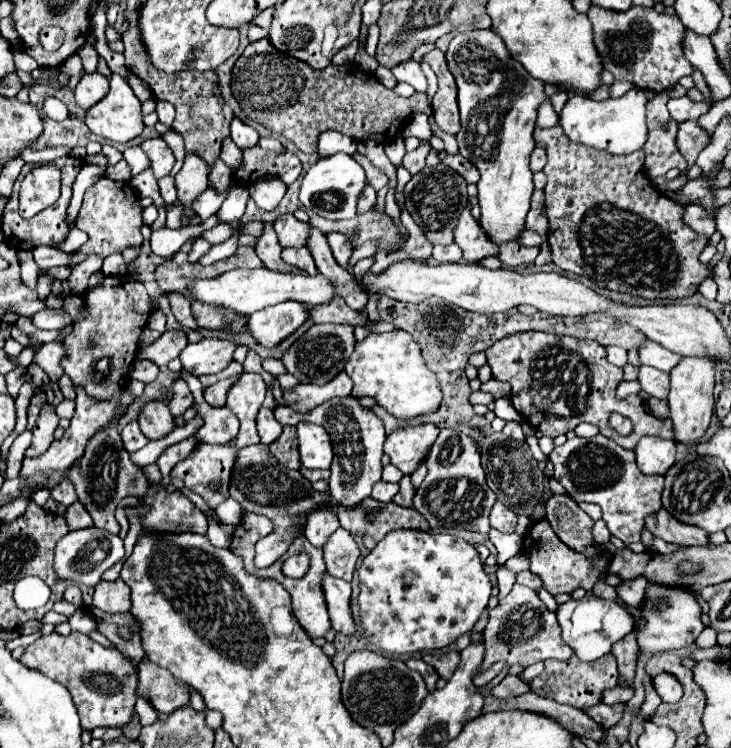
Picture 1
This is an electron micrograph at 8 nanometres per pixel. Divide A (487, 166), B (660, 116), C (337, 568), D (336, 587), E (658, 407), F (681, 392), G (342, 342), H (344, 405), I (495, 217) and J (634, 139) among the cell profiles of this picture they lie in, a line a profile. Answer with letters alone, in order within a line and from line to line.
A I
B
C
D
E
F
G
H
J

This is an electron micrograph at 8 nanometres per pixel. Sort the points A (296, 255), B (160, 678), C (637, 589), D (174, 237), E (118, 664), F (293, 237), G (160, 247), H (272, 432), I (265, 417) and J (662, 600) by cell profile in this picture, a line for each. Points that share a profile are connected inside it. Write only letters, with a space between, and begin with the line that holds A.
A
B
C
D G
E
F
H I
J

